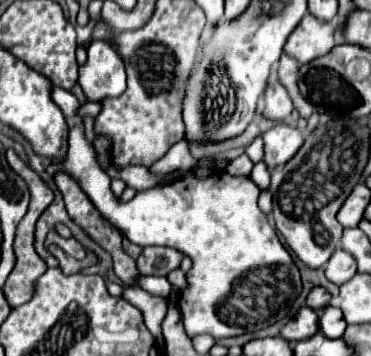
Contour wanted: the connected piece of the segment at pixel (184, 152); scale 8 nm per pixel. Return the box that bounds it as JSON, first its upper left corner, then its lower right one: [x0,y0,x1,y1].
[149,140,195,174]

